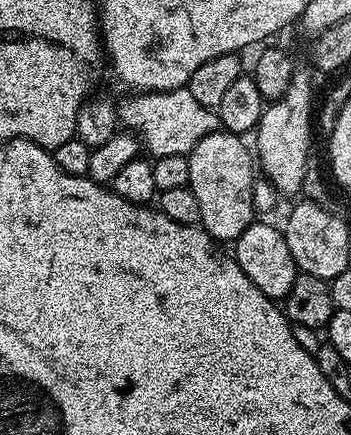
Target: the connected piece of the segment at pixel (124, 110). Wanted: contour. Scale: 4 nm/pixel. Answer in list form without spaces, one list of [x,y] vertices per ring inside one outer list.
[[[185,86],[169,92],[136,92],[129,100],[118,104],[118,120],[125,129],[135,132],[140,138],[141,145],[152,151],[153,157],[166,154],[183,156],[191,152],[194,146],[206,134],[217,131],[218,117],[213,109],[198,106],[198,102]]]

